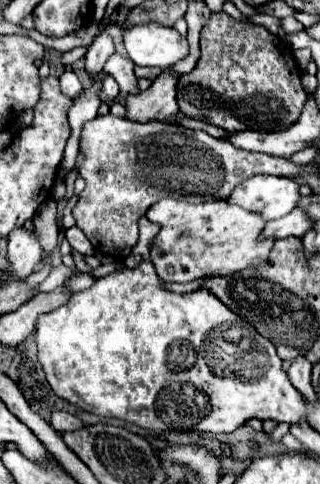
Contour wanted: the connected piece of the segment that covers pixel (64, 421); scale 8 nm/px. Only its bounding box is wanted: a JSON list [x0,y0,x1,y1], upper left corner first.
[49,411,83,433]

